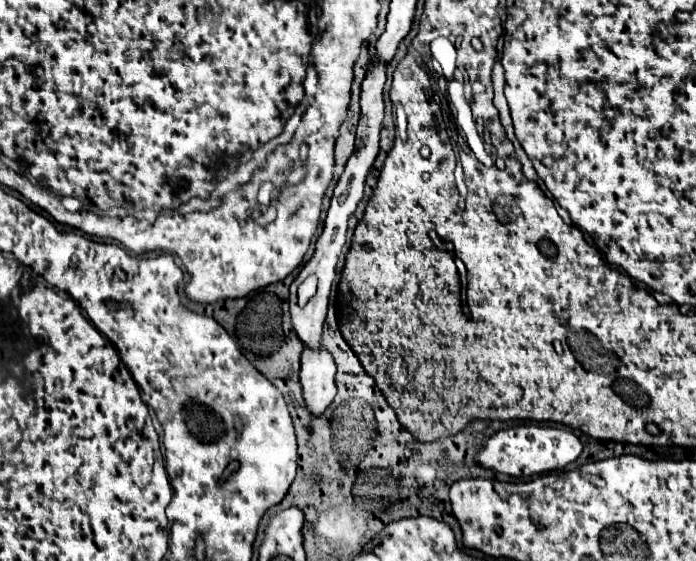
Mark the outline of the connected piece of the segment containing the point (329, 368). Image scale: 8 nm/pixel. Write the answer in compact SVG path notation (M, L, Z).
M306 348L302 352L300 384L306 408L312 416L322 416L324 410L332 404L336 396L334 374L336 374L336 364L328 350Z

